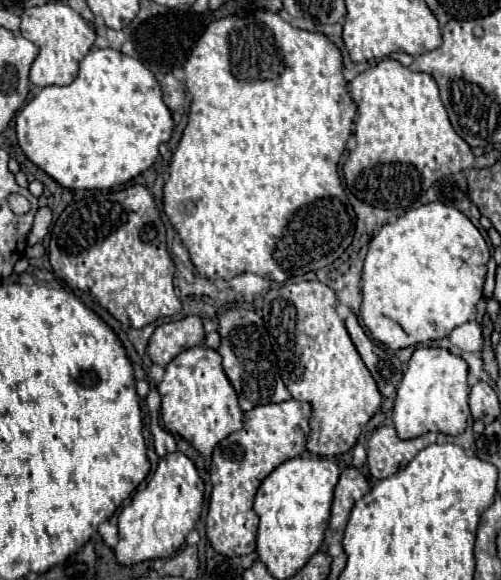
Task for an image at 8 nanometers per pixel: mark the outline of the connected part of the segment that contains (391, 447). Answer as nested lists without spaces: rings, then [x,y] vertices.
[[[380,426],[368,442],[368,468],[376,480],[396,474],[420,450],[436,442],[436,434],[428,432],[414,440],[400,440],[394,426]]]

